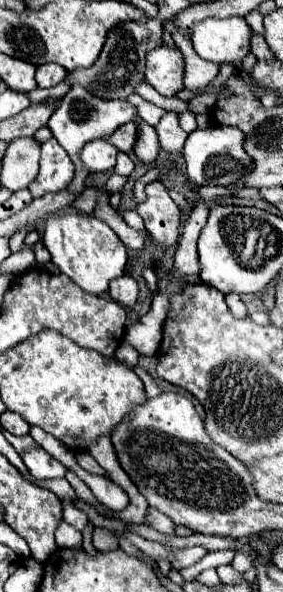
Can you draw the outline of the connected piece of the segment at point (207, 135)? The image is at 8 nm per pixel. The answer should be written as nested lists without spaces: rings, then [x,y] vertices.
[[[238,127],[196,129],[184,143],[186,173],[194,185],[228,187],[228,169],[252,169],[252,157],[244,151],[244,133]]]

